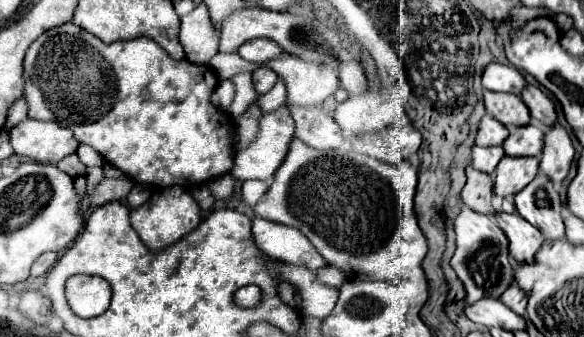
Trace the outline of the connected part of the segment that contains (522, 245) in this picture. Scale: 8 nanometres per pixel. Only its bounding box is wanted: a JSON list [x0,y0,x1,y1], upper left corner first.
[494,214,544,264]

